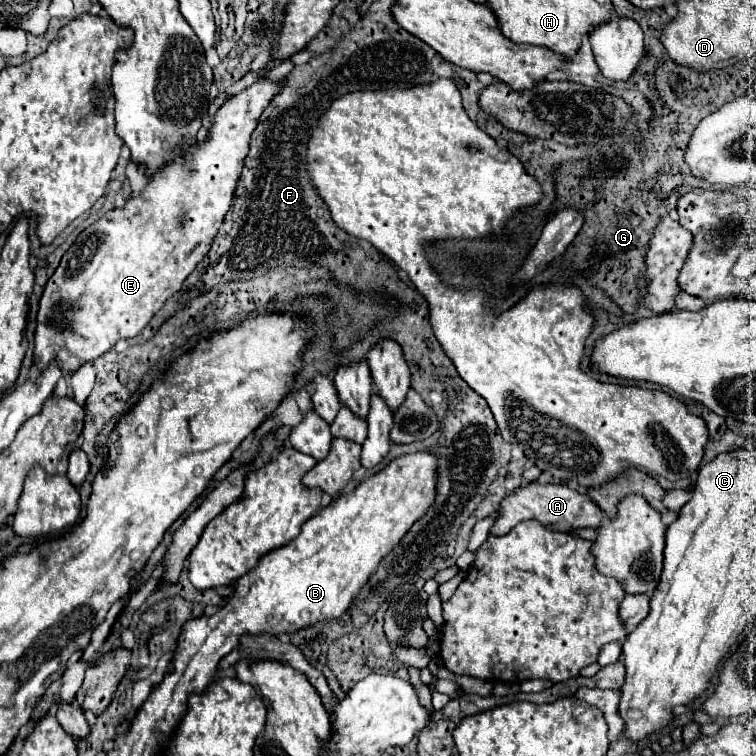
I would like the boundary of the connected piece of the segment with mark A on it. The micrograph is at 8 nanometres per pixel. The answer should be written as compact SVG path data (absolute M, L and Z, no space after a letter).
M530 483L526 487L516 489L512 495L508 495L500 509L498 509L498 521L490 529L492 535L504 535L508 533L516 523L536 519L544 527L552 531L570 531L570 529L582 529L582 527L598 527L602 521L602 511L596 507L596 503L586 495L578 493L576 489L570 489L568 485L562 483L550 483L550 485L540 485L540 483Z

